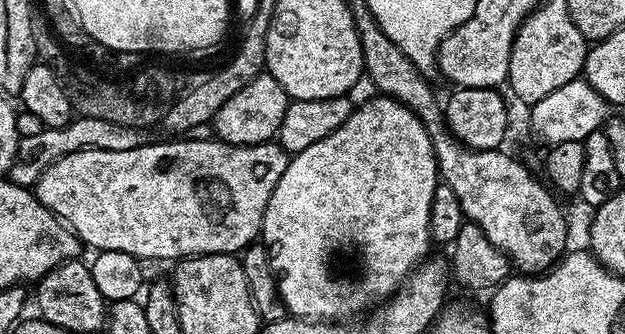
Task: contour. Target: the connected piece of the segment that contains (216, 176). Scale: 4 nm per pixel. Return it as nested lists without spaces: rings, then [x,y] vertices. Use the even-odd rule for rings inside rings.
[[[168,138],[165,144],[149,142],[138,146],[134,150],[98,150],[87,148],[74,154],[66,154],[58,158],[43,174],[36,179],[34,191],[36,197],[59,220],[63,220],[75,232],[81,245],[92,247],[92,250],[105,252],[106,250],[122,250],[122,254],[135,256],[141,262],[147,260],[172,260],[179,262],[189,256],[209,256],[219,252],[229,254],[243,253],[249,244],[261,235],[264,227],[264,211],[270,202],[270,194],[274,194],[274,186],[278,186],[278,178],[286,174],[286,166],[290,159],[289,153],[280,147],[279,143],[267,142],[262,144],[226,144],[222,140],[188,140],[192,138]]]

